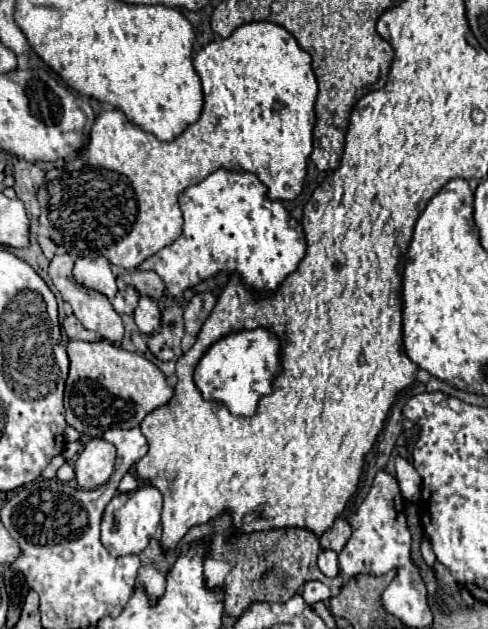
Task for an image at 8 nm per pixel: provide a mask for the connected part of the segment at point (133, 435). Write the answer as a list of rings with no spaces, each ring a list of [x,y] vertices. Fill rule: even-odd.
[[[132,427],[126,431],[124,429],[108,429],[104,433],[104,439],[112,441],[118,449],[116,467],[108,481],[108,483],[112,483],[112,489],[116,489],[120,479],[124,477],[124,473],[128,473],[148,453],[148,443],[138,427]]]

